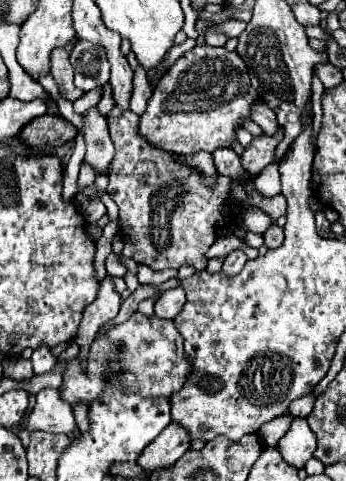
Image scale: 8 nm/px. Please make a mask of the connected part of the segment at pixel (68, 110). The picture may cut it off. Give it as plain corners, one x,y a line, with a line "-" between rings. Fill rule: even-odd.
50,74
41,76
39,83
49,92
57,104
59,104
59,112
65,120
69,120
73,126
83,128
85,132
85,144
87,144
87,152
85,152
85,164
89,164
97,176
101,174
109,174
109,166
113,160
113,142
109,138
109,130
107,130
107,120
99,114
99,110
89,108
85,112
85,118
73,112
73,104
69,104
67,100
63,100
59,92
59,87

